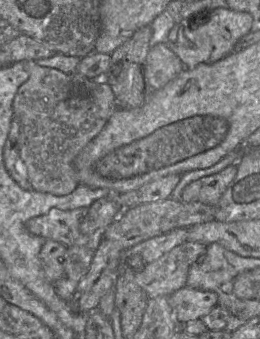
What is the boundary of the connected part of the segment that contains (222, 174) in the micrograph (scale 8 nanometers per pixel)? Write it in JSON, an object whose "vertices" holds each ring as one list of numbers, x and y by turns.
{"vertices":[[232,164,216,174,195,180,183,189,181,200,201,202,216,207,236,174,237,164]]}

